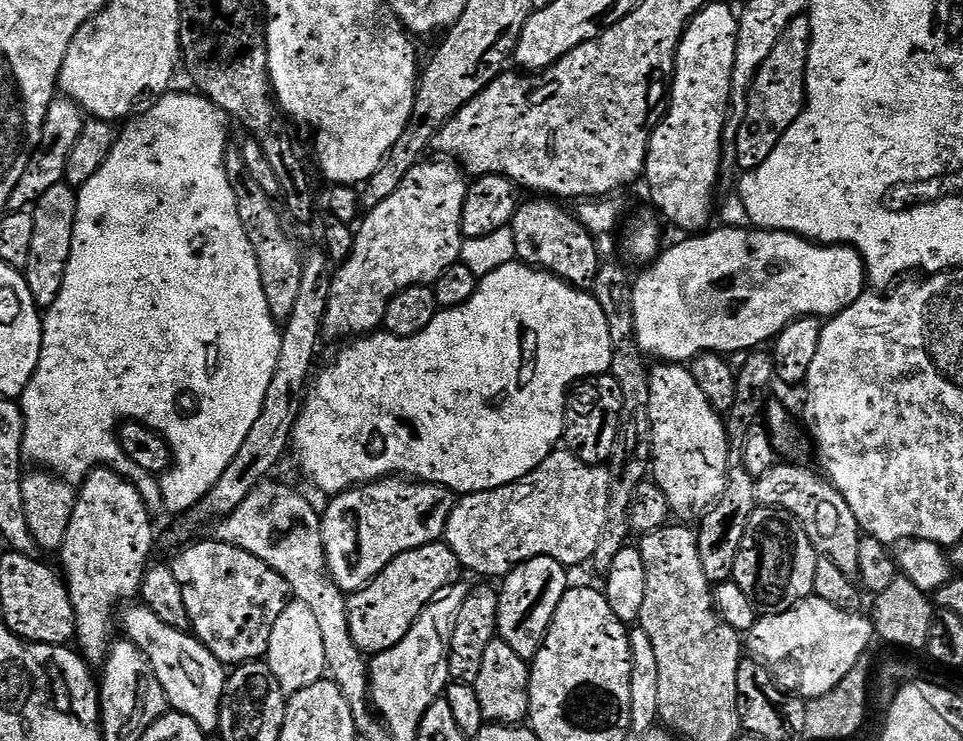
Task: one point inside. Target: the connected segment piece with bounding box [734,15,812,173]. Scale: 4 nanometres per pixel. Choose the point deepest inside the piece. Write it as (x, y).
(776, 99)

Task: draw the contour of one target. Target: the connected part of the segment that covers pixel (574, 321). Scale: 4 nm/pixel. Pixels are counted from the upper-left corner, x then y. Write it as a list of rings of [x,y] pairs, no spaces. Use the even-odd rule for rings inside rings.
[[[513,262],[506,266],[498,266],[498,270],[494,270],[490,274],[479,277],[476,293],[474,298],[470,298],[470,302],[462,302],[462,306],[454,306],[437,311],[434,322],[430,322],[430,326],[426,326],[426,330],[422,330],[413,336],[395,336],[383,330],[377,330],[363,338],[352,338],[347,341],[348,344],[336,357],[333,358],[332,364],[328,364],[324,369],[319,369],[318,375],[315,377],[314,383],[311,385],[310,391],[306,397],[304,409],[300,412],[300,417],[296,419],[296,426],[292,430],[291,447],[296,448],[296,456],[300,459],[300,468],[327,494],[339,494],[347,492],[349,488],[354,488],[362,484],[371,484],[374,480],[383,480],[385,478],[411,478],[417,482],[425,484],[440,484],[444,488],[450,489],[451,492],[457,494],[467,494],[470,492],[485,492],[486,490],[494,490],[501,488],[507,484],[515,484],[521,480],[526,474],[530,474],[538,467],[543,460],[549,456],[553,450],[561,443],[564,434],[564,414],[566,411],[566,397],[569,395],[570,389],[577,382],[588,379],[589,376],[602,376],[611,373],[611,342],[610,334],[607,333],[606,315],[602,312],[602,307],[598,304],[593,293],[588,290],[576,288],[573,284],[568,284],[564,280],[560,280],[553,272],[545,272],[543,268],[533,268],[531,264],[522,264]]]

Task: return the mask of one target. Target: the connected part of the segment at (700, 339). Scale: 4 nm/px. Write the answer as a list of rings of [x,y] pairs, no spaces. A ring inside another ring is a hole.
[[[723,226],[717,227],[717,229],[717,232],[708,230],[703,234],[684,238],[688,240],[674,245],[673,248],[665,247],[643,269],[645,272],[640,277],[635,277],[632,288],[637,342],[640,344],[640,349],[643,353],[649,357],[657,356],[655,358],[657,361],[684,364],[685,362],[691,362],[696,356],[703,354],[703,352],[729,354],[728,352],[741,351],[740,353],[743,353],[745,350],[756,350],[761,346],[767,345],[764,344],[767,340],[768,343],[775,341],[787,324],[799,320],[801,316],[831,318],[837,316],[842,310],[846,310],[854,302],[858,302],[860,296],[865,295],[866,273],[864,270],[864,259],[860,256],[860,251],[856,248],[851,248],[848,244],[818,244],[804,239],[803,236],[796,236],[793,232],[769,232],[767,230],[736,229]]]

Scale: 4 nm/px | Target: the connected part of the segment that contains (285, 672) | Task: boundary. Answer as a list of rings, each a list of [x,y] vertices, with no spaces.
[[[293,599],[286,610],[282,610],[278,622],[274,622],[266,663],[274,678],[278,678],[278,686],[282,686],[285,694],[306,690],[306,686],[314,686],[314,682],[325,679],[328,668],[321,627],[305,602]]]

